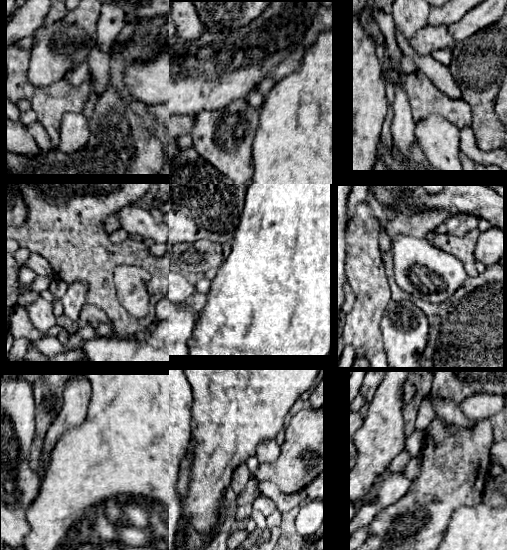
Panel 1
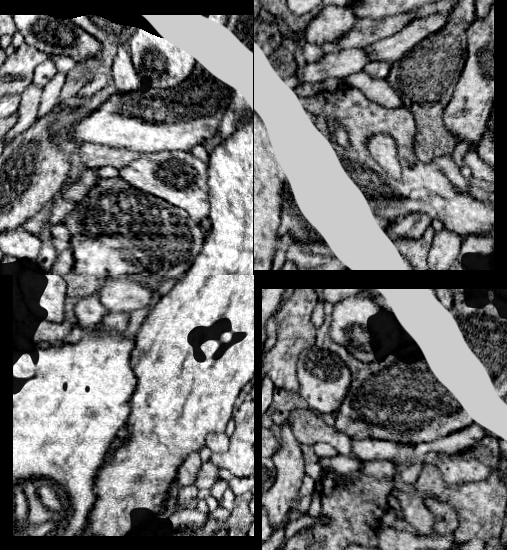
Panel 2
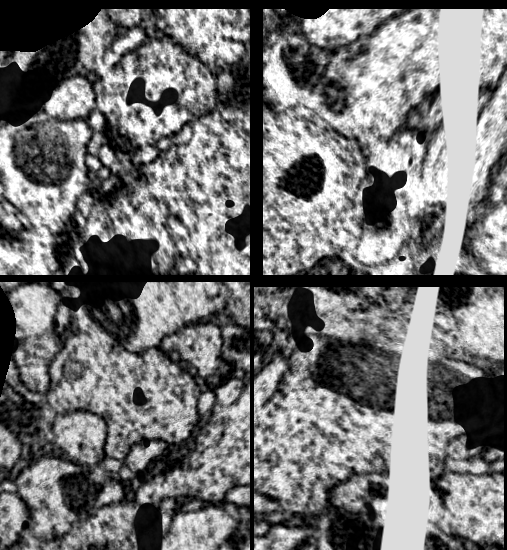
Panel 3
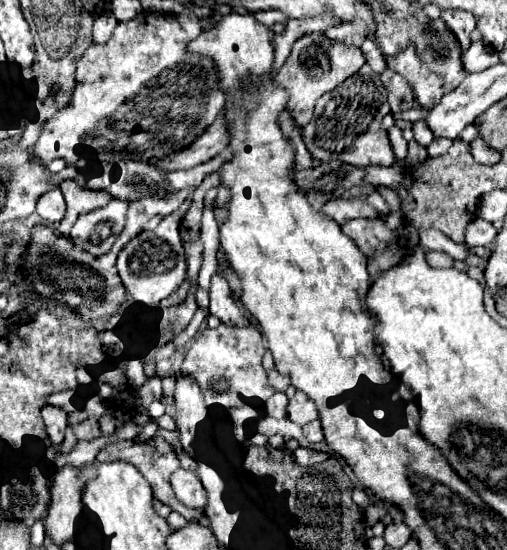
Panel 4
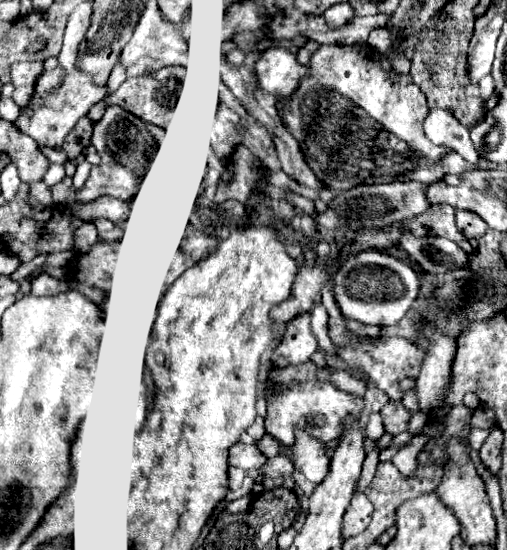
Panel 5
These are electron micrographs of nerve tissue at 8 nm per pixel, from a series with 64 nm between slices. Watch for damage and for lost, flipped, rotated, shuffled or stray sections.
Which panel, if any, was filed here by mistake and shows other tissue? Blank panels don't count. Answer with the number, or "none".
3

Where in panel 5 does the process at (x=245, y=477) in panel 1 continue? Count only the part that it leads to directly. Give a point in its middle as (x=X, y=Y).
(x=247, y=458)

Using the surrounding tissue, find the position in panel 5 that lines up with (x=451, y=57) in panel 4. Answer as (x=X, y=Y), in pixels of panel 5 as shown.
(x=31, y=101)

